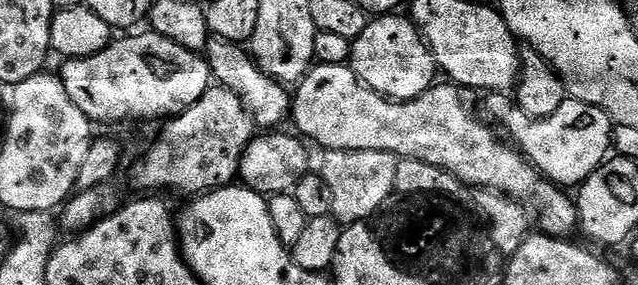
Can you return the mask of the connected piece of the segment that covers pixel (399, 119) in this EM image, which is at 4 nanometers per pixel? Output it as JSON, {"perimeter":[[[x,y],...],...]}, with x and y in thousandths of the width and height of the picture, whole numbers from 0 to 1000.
{"perimeter":[[[497,221],[491,246],[464,295],[462,330],[456,347],[456,432],[467,446],[464,456],[480,491],[492,488],[509,530],[600,526],[632,558],[655,558],[669,565],[669,579],[693,586],[718,635],[741,663],[782,670],[788,684],[826,705],[839,698],[843,723],[839,754],[840,765],[842,754],[848,765],[846,807],[856,825],[865,825],[868,839],[897,828],[892,821],[898,807],[904,811],[908,796],[903,709],[893,688],[890,698],[886,688],[890,681],[875,646],[862,642],[853,625],[809,512],[799,509],[790,484],[777,488],[771,453],[759,446],[748,421],[748,404],[741,393],[741,361],[729,337],[734,330],[724,309],[708,288],[696,288],[687,288],[657,340],[624,354],[605,347],[591,319],[572,302],[566,274],[553,253],[552,232],[539,221]]]}

